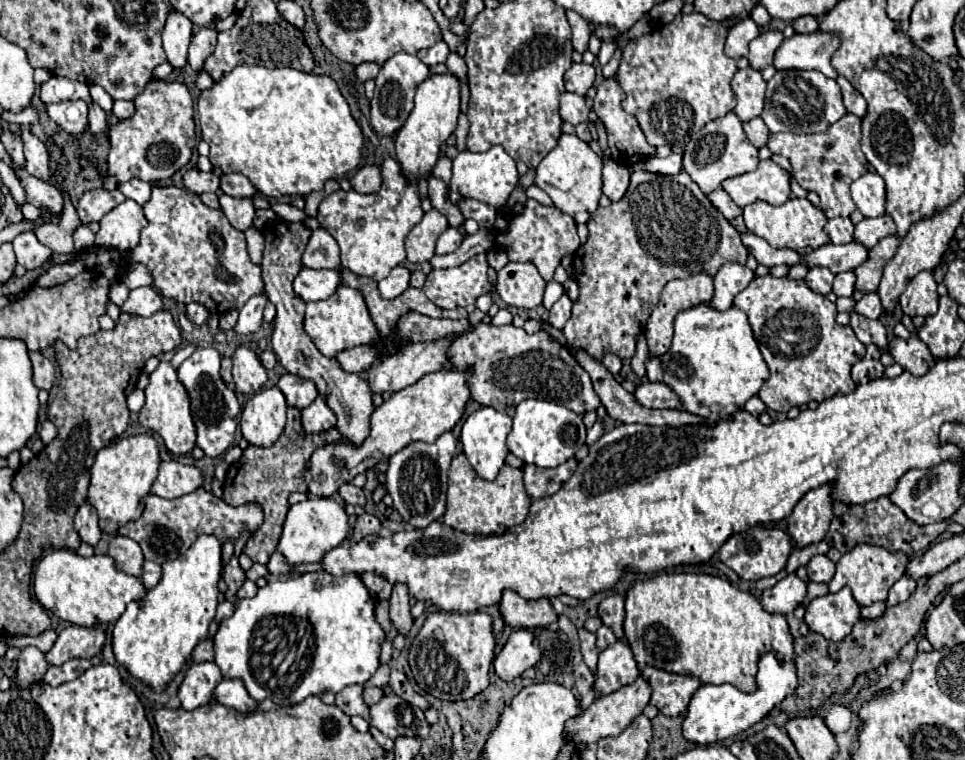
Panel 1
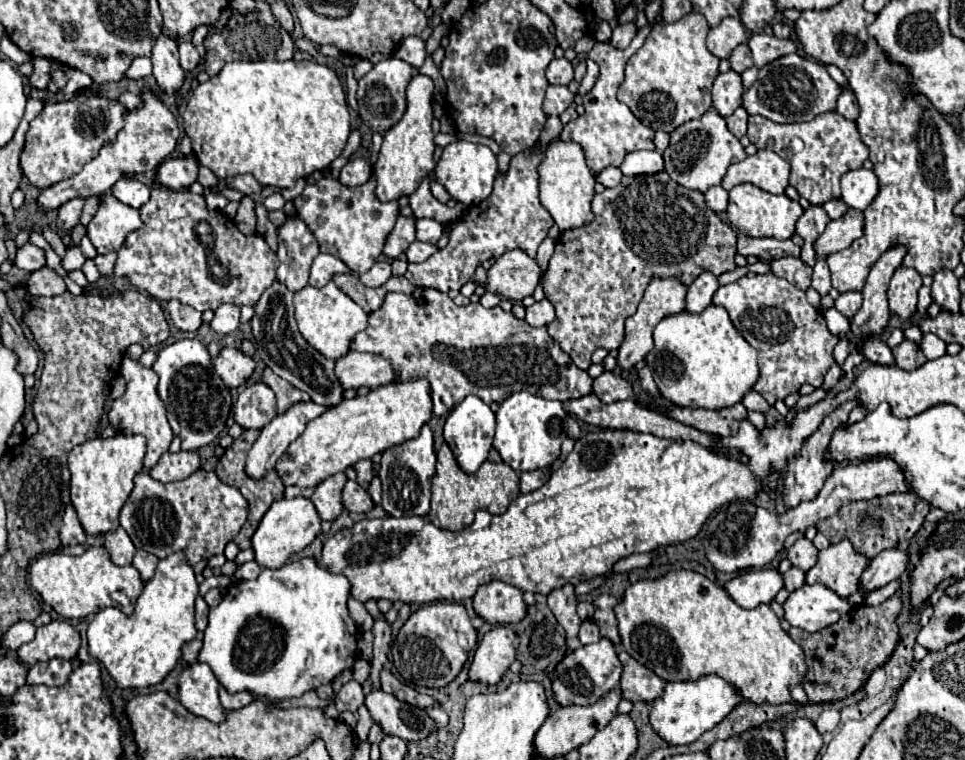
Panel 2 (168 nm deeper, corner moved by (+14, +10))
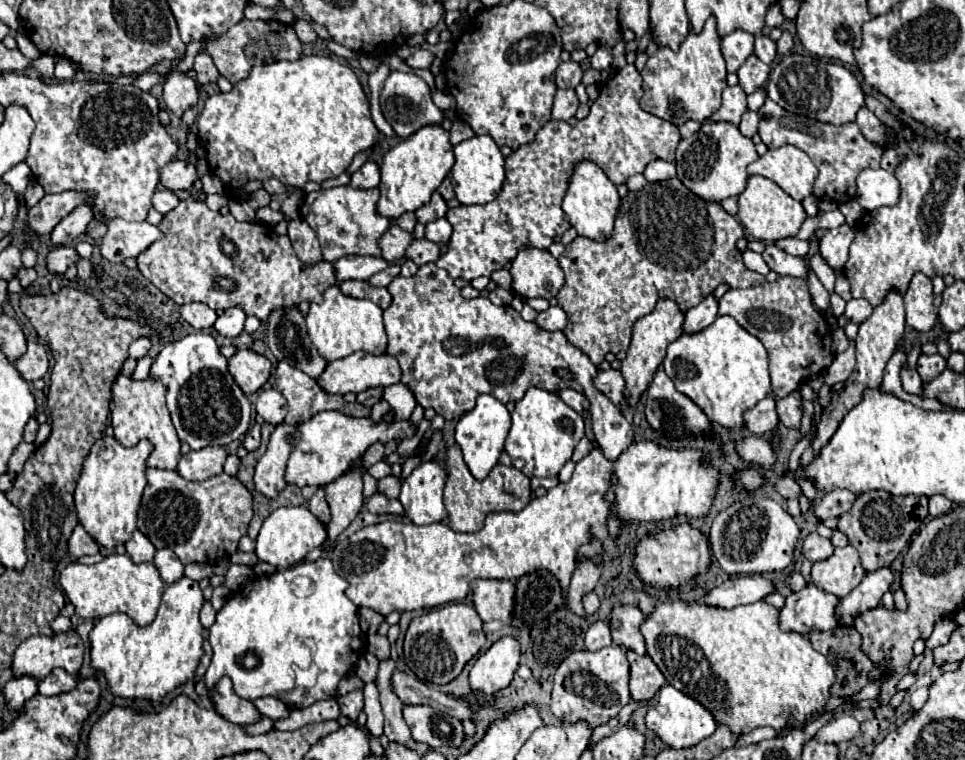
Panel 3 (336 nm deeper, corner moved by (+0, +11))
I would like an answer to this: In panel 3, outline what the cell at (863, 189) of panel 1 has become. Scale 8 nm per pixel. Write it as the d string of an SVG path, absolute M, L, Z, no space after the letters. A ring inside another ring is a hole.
M882 168L862 170L860 176L856 178L856 186L858 186L856 202L864 210L894 206L900 196L900 186L898 186L896 176L892 172L882 170Z

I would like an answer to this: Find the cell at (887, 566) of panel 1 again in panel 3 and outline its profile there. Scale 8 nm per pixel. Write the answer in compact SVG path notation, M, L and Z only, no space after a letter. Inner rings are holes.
M854 546L836 548L834 554L822 562L812 564L812 582L816 588L830 592L838 598L850 594L866 576L860 566L860 556Z

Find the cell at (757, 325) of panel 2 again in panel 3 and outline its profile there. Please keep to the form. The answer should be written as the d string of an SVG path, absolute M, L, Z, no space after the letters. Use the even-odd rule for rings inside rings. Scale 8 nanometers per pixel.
M782 276L772 284L764 282L748 290L728 290L718 300L718 314L732 316L746 332L762 340L770 360L772 392L778 398L788 396L810 376L822 374L834 360L830 330L824 324L824 316L818 310L814 310L810 302L810 292L802 278ZM820 320L822 336L818 334Z

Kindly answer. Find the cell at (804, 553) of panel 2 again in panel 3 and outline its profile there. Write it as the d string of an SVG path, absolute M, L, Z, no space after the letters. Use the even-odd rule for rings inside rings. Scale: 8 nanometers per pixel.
M814 532L804 540L802 552L810 562L820 562L820 560L826 560L826 558L832 556L834 546L832 546L832 542L828 538L822 538L820 534Z

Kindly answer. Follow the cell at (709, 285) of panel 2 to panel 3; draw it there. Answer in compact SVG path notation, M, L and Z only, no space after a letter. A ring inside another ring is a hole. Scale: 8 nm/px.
M710 294L696 308L686 312L682 332L684 334L696 334L696 332L708 328L716 320L716 316L718 316L718 300Z

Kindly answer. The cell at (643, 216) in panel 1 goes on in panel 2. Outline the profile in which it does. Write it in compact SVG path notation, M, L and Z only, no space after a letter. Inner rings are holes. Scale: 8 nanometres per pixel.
M660 171L660 173L654 173L654 175L636 175L636 177L622 177L620 185L618 187L612 187L612 189L606 189L604 193L598 193L594 195L592 199L592 207L594 207L594 221L592 223L586 223L584 227L578 227L578 229L568 229L564 231L558 239L556 239L556 251L550 259L550 265L548 269L544 271L544 293L546 293L546 299L550 299L550 303L554 305L556 309L556 319L548 325L548 335L560 345L562 351L566 351L574 363L580 367L580 369L588 369L590 367L590 357L592 353L598 349L598 347L604 347L608 351L612 349L618 349L624 341L624 321L636 313L636 307L644 295L644 289L646 285L650 283L652 277L678 277L682 279L686 285L690 285L702 271L714 271L714 275L722 275L724 271L732 271L736 269L736 263L734 263L734 255L736 255L736 231L724 223L718 213L714 213L706 201L704 201L704 195L700 191L692 191L692 189L686 189L682 185L678 185L676 181L670 179L670 175L666 171Z

